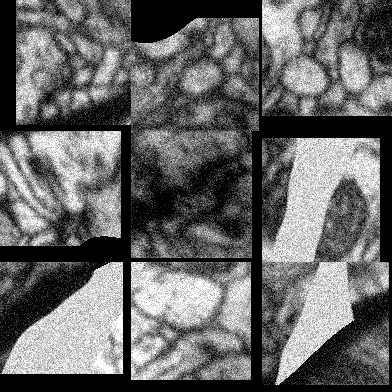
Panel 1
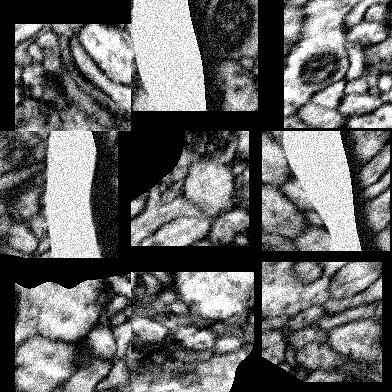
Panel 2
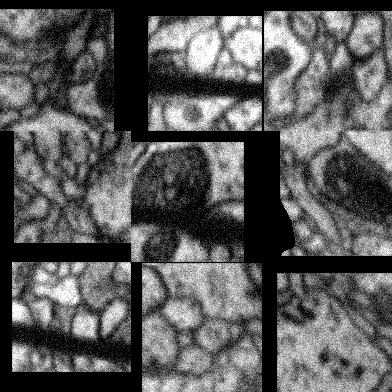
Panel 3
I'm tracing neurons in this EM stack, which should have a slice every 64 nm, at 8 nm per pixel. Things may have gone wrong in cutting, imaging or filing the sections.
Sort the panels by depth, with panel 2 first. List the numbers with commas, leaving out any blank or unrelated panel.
2, 1, 3

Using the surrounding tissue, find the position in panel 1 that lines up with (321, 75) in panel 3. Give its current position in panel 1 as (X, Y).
(168, 195)

